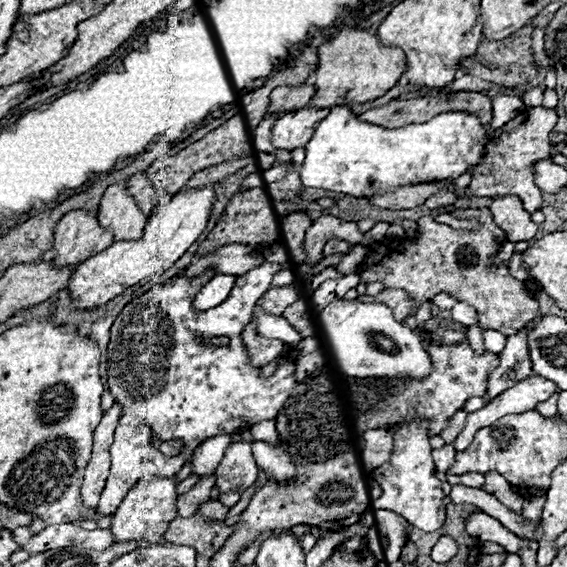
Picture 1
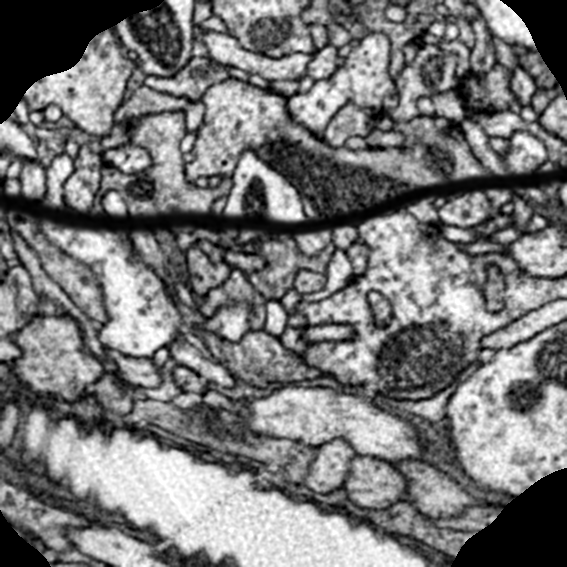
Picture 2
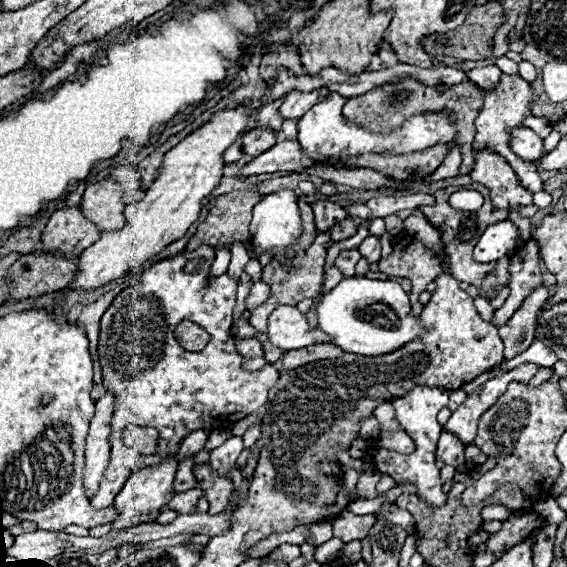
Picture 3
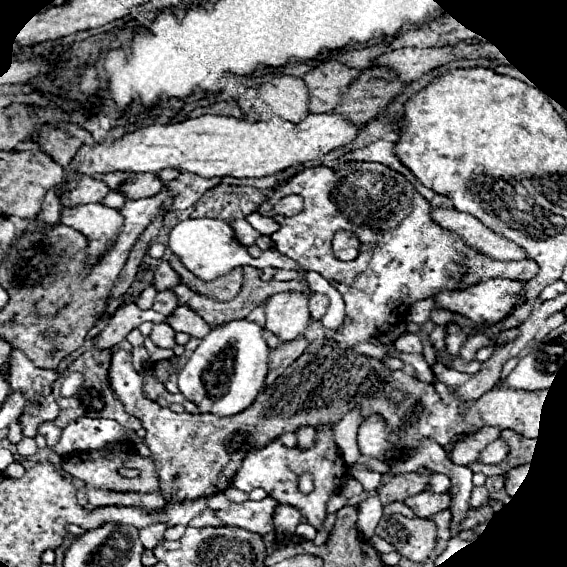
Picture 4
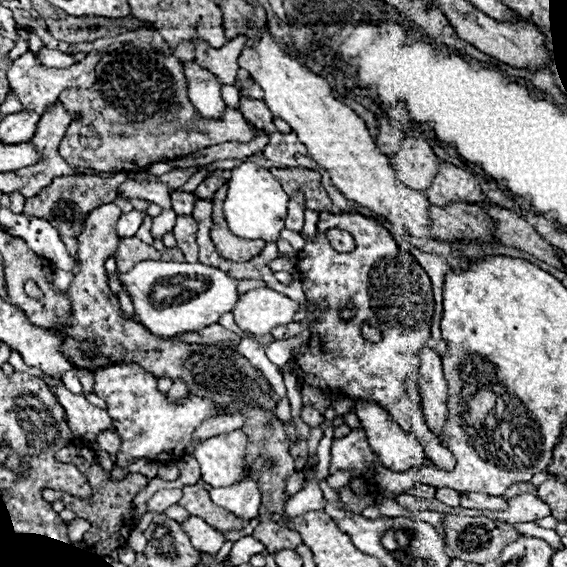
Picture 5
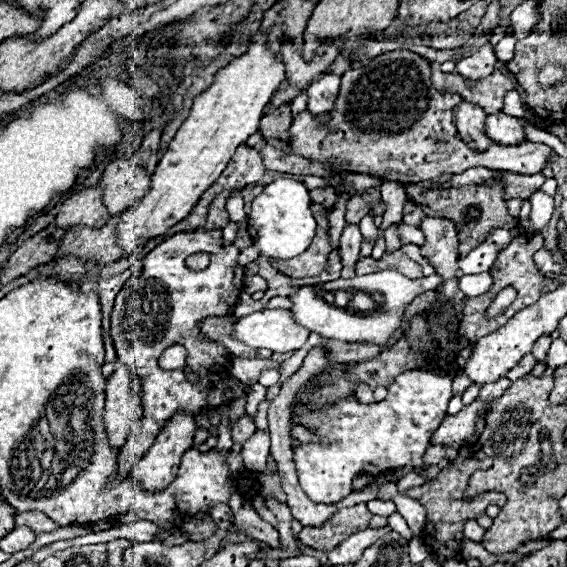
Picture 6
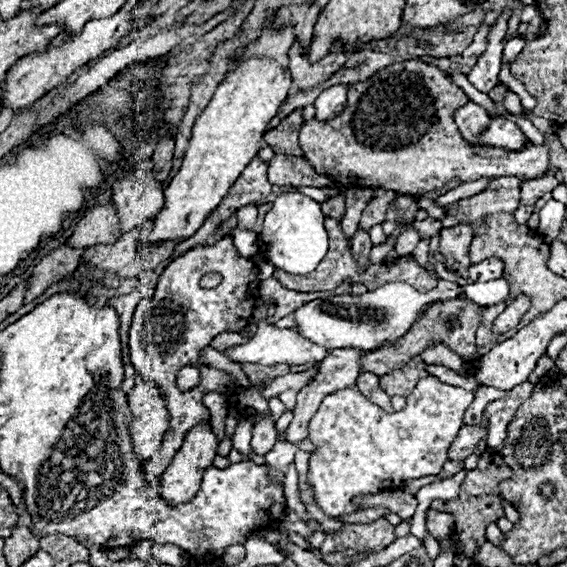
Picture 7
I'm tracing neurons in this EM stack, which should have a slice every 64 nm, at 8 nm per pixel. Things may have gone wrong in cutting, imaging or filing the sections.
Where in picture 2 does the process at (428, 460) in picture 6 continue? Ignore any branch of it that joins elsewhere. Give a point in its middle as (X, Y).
(323, 64)

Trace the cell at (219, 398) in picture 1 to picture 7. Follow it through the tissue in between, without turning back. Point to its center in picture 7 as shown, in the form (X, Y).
(183, 319)

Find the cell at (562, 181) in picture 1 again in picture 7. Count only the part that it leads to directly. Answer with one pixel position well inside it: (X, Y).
(500, 133)

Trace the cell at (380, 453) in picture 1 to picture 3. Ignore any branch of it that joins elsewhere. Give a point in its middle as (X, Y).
(392, 438)

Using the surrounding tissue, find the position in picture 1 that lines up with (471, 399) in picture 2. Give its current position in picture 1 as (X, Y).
(88, 356)

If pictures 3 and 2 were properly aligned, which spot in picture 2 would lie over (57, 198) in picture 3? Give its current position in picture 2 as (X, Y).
(342, 513)

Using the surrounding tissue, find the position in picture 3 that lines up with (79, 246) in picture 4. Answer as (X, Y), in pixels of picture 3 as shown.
(352, 122)

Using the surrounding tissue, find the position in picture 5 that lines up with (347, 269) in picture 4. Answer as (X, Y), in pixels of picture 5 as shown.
(331, 327)

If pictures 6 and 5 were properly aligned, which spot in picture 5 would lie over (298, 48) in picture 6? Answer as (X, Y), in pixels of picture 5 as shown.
(225, 30)

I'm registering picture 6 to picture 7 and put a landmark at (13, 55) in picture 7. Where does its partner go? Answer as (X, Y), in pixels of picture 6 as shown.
(10, 26)

